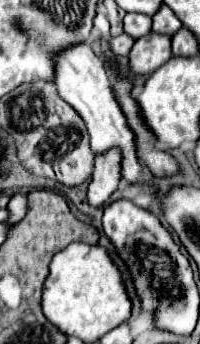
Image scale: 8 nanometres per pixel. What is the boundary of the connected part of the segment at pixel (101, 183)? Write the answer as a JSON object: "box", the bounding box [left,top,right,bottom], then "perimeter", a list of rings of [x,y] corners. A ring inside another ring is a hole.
{"box":[87,150,119,206],"perimeter":[[[111,150],[103,156],[95,156],[95,168],[93,176],[87,188],[87,202],[91,206],[103,204],[117,188],[119,188],[119,152]]]}

